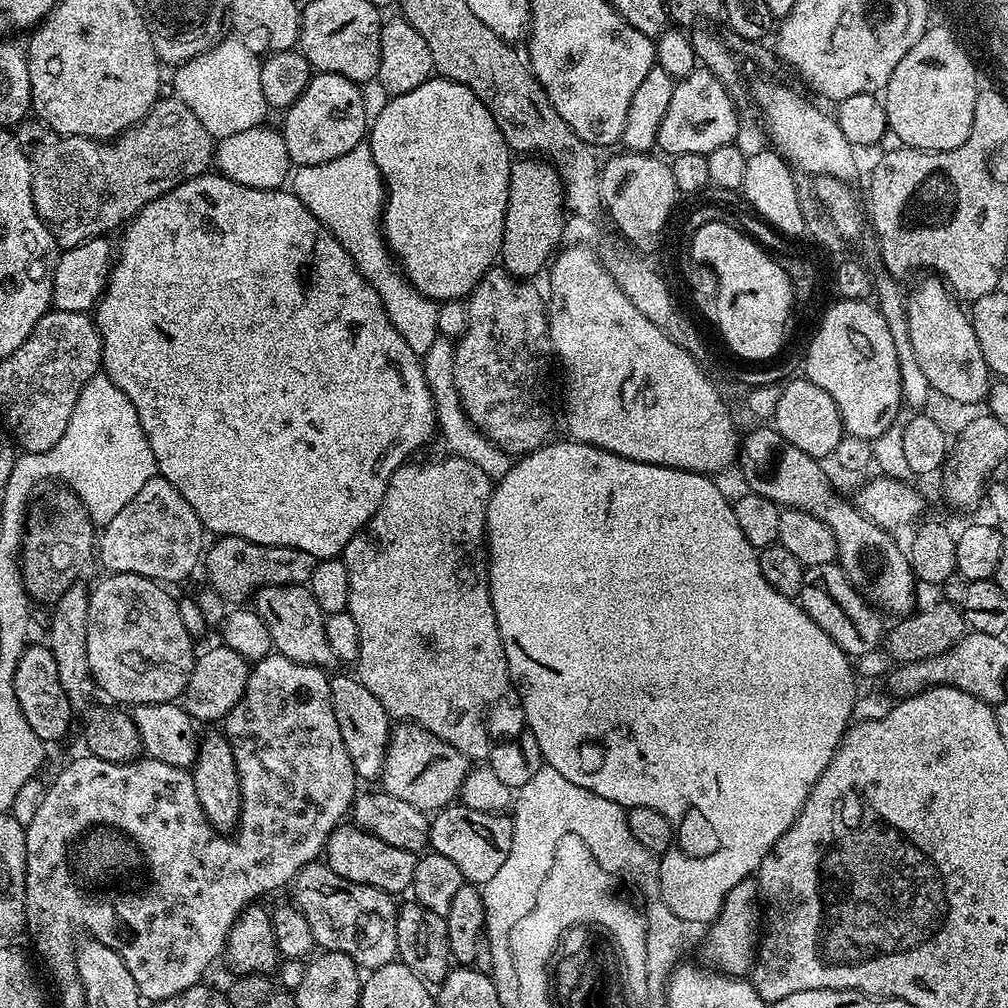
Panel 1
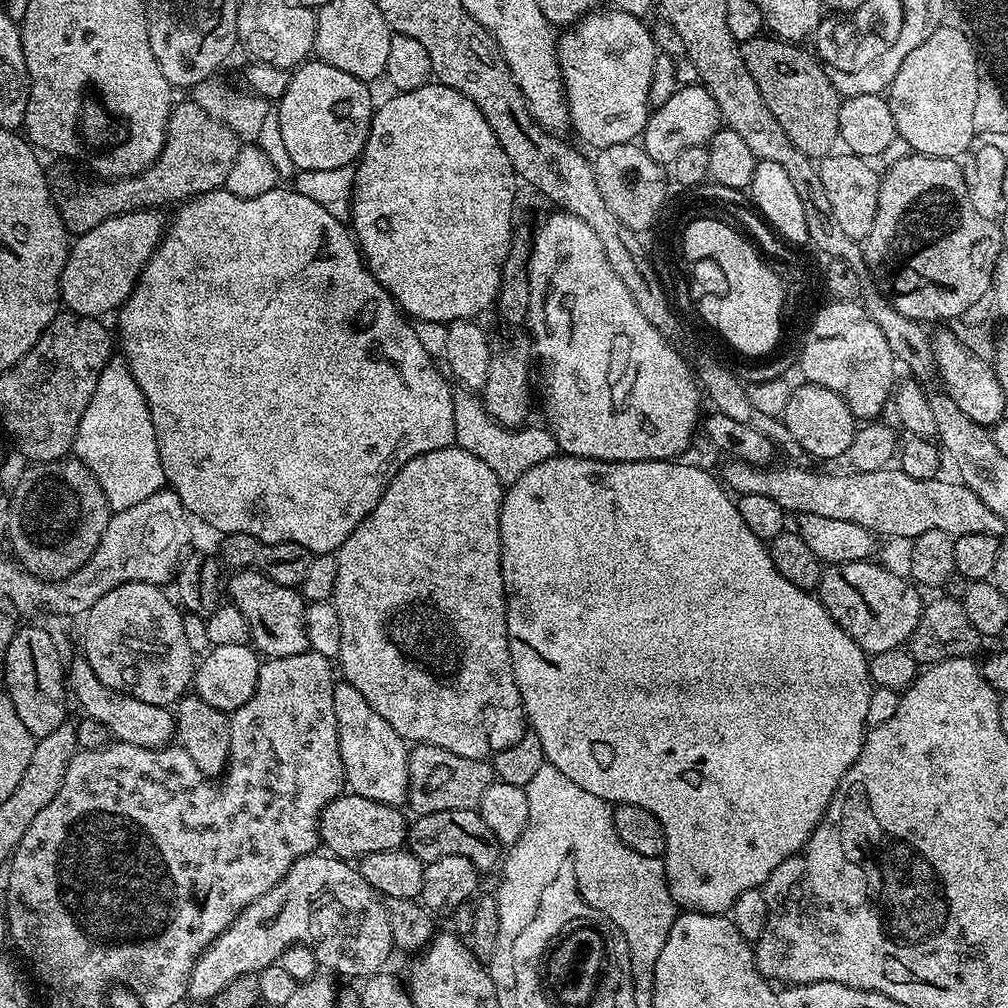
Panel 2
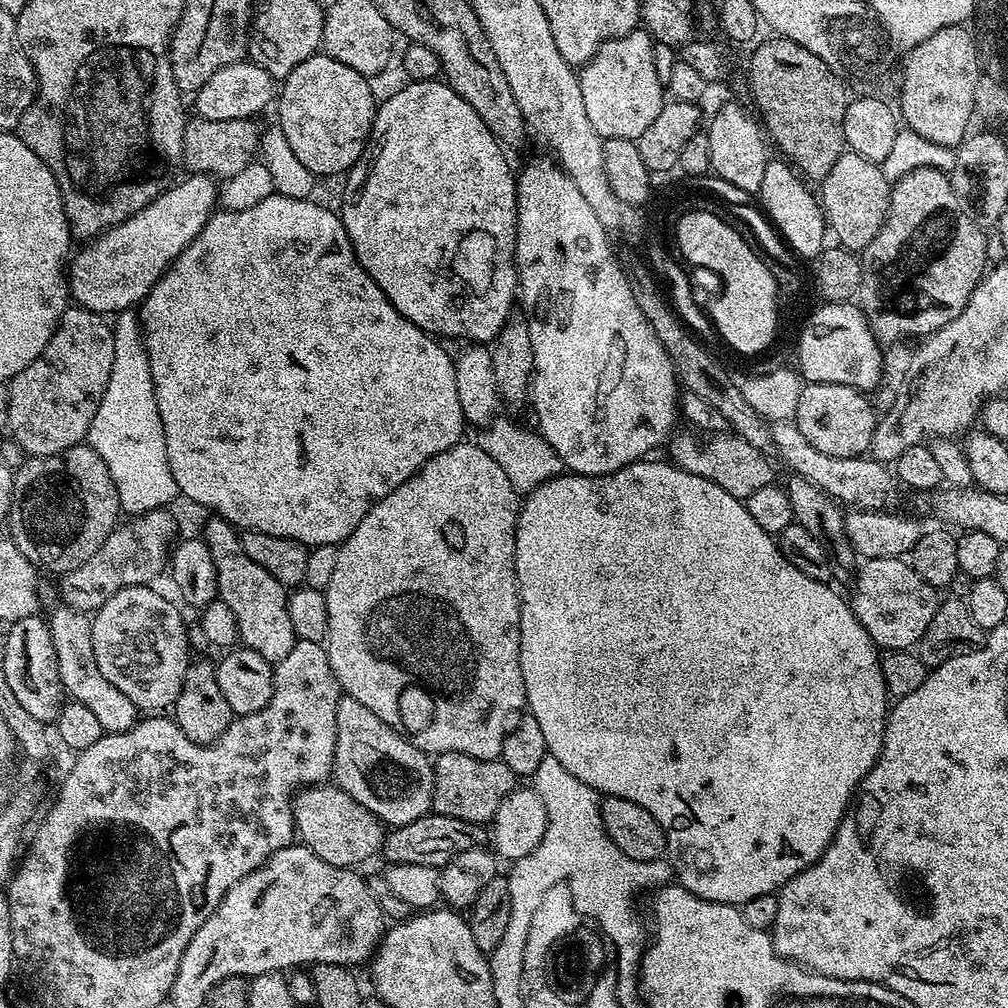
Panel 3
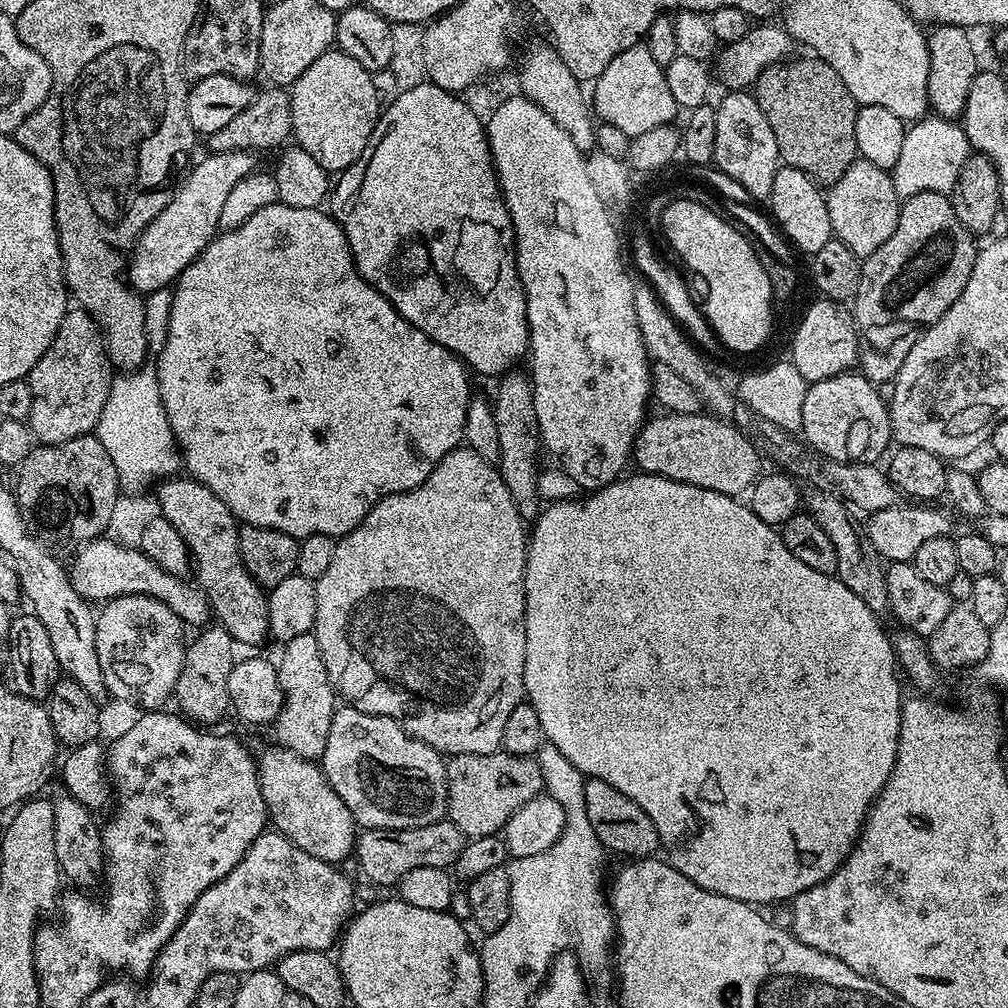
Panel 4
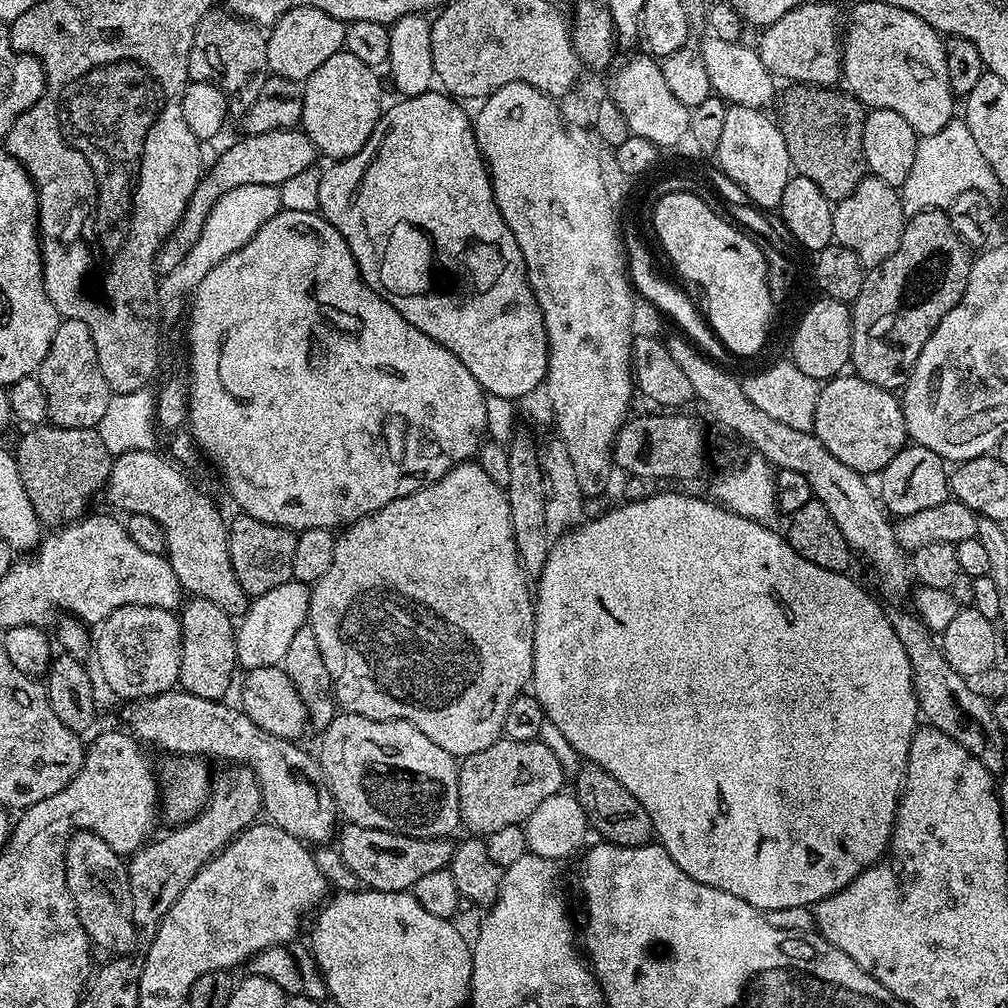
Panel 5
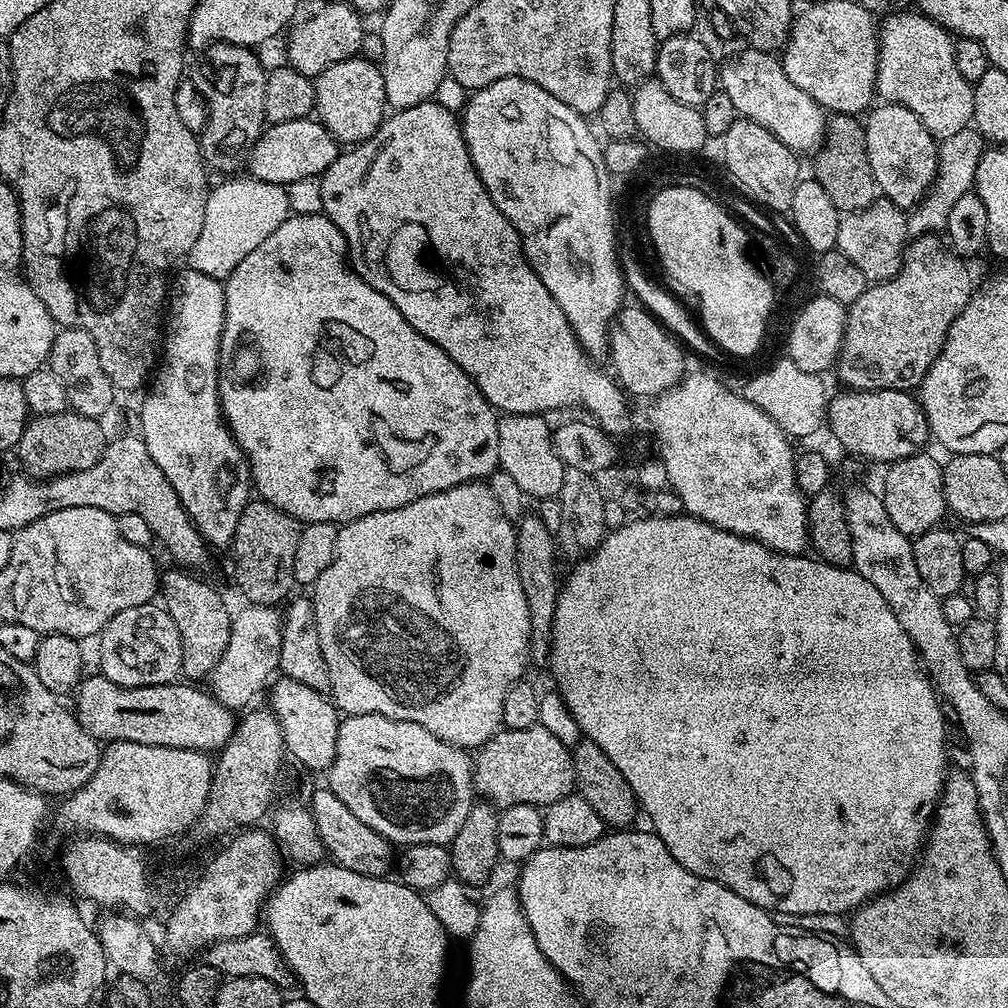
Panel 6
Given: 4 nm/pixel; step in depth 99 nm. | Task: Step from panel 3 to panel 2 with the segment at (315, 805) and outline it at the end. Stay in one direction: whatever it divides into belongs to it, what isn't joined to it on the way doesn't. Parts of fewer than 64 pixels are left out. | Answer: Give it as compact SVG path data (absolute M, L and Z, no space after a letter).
M341 794L335 800L329 802L326 810L320 816L320 839L323 847L331 855L338 856L341 860L349 862L375 852L394 852L403 849L408 838L410 820L409 817L404 817L400 811L401 809L394 804L374 802L370 798L362 798L355 794Z

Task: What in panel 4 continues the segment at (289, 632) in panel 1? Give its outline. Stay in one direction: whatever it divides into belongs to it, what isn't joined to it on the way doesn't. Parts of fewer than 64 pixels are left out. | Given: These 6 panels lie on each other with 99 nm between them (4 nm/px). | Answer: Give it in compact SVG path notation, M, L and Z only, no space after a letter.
M165 478L159 481L154 497L161 506L161 516L168 519L178 530L185 544L191 552L194 561L194 580L199 588L206 594L208 604L212 608L212 615L218 621L219 627L228 631L233 641L240 644L260 644L269 639L268 630L268 597L265 589L260 587L258 581L246 570L240 557L240 541L238 539L238 521L236 515L214 494L205 484L191 478Z

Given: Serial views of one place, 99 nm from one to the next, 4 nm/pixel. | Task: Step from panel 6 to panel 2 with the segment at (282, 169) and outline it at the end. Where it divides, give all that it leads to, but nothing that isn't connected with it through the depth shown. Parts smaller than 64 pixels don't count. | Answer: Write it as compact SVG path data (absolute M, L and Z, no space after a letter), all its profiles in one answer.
M139 208L137 212L106 218L98 226L79 233L71 241L66 266L60 275L61 305L79 316L97 318L104 318L107 312L115 313L123 306L166 231L162 213L154 208Z

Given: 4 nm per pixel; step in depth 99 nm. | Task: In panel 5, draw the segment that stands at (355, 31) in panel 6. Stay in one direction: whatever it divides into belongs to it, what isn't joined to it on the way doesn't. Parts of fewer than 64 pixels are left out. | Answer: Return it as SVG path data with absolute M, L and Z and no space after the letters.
M295 8L282 14L267 33L269 73L297 82L307 80L318 66L322 66L322 62L326 62L326 58L330 58L330 54L345 47L345 27L345 21L330 18L330 14L313 8Z

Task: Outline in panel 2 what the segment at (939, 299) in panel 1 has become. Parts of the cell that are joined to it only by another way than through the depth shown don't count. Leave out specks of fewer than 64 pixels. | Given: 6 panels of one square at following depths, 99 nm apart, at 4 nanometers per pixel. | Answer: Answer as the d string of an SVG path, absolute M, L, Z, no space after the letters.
M944 332L936 336L933 346L935 356L935 371L939 379L944 379L943 387L950 398L958 404L966 417L978 424L991 426L997 424L1006 414L1004 400L1006 393L998 382L996 372L984 361L983 355L968 352L968 348L952 332Z

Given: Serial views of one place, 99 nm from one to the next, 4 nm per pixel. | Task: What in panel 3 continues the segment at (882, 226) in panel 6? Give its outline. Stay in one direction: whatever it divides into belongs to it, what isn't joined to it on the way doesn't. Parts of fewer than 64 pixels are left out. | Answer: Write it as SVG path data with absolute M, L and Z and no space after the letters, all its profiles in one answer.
M845 150L838 162L830 166L830 174L826 174L826 178L818 184L818 199L824 209L824 222L827 231L836 235L835 243L857 254L870 246L870 242L874 242L874 234L878 234L886 222L891 193L892 184L888 182L881 165L862 158L862 154Z

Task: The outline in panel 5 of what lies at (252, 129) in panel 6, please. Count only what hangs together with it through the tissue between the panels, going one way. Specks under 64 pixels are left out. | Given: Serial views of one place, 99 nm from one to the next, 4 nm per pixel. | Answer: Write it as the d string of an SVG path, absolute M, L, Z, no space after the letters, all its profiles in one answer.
M227 10L208 12L198 22L194 46L190 46L188 75L192 80L217 84L228 97L231 111L243 114L262 94L270 75L268 70L268 38L263 27L234 16Z

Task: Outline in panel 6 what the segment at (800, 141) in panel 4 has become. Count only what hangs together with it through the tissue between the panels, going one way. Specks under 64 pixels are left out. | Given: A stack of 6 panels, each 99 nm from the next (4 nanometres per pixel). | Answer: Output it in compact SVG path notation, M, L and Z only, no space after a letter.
M836 114L827 121L823 145L816 149L814 159L811 175L830 194L830 202L841 214L866 210L878 199L876 179L864 149L864 130L855 115Z

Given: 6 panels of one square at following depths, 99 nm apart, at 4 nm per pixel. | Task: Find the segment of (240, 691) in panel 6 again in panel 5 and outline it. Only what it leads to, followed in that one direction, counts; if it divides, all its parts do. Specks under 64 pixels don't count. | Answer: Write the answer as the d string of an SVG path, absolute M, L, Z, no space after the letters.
M287 580L274 590L255 597L236 624L236 662L241 669L277 666L283 661L286 649L298 630L308 624L309 585L301 580Z

